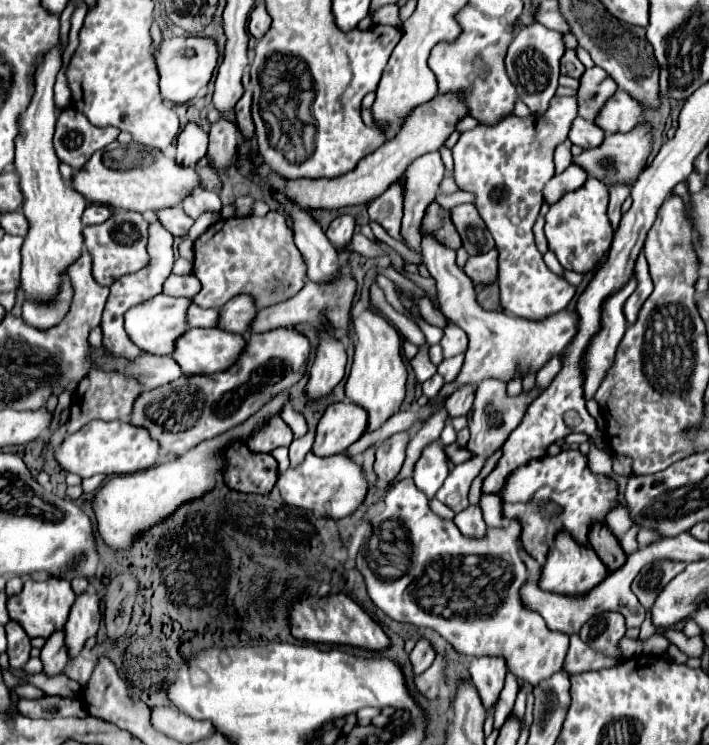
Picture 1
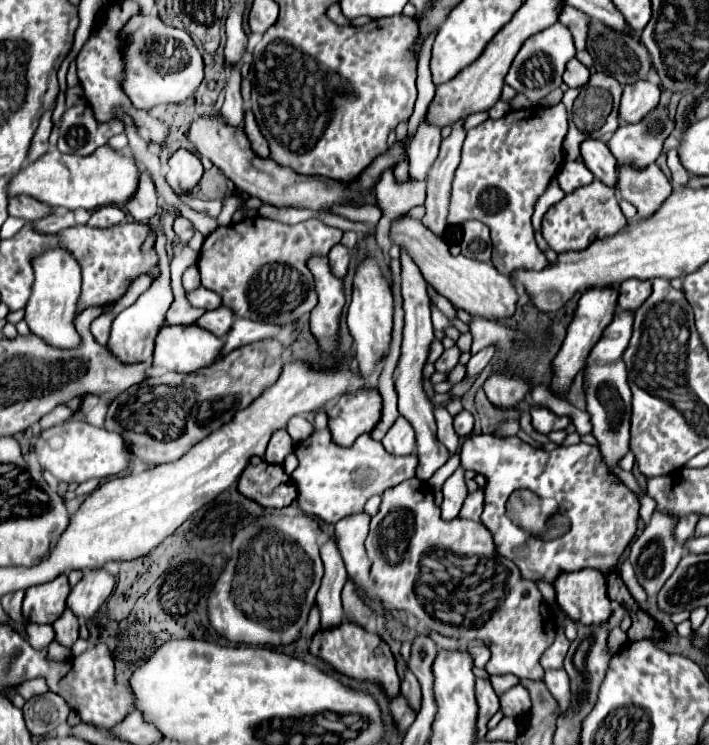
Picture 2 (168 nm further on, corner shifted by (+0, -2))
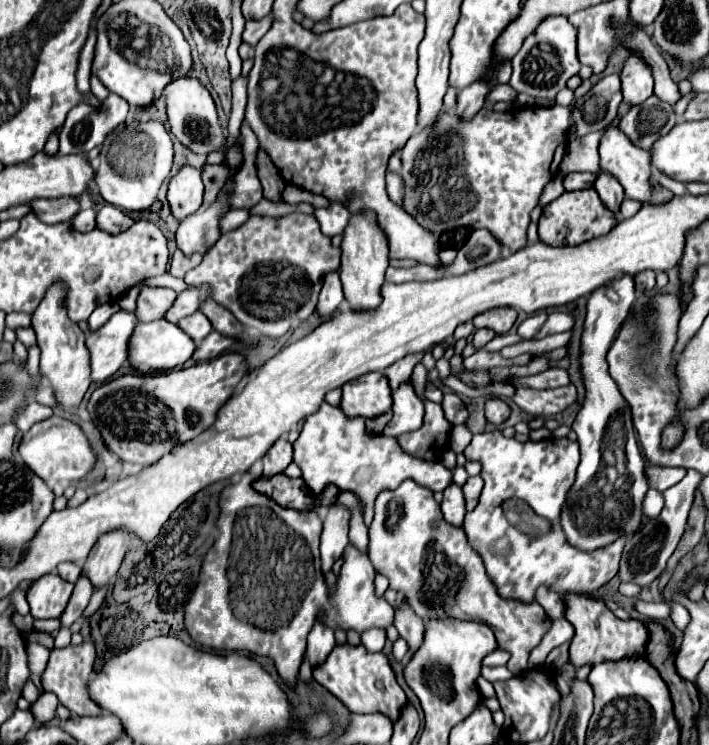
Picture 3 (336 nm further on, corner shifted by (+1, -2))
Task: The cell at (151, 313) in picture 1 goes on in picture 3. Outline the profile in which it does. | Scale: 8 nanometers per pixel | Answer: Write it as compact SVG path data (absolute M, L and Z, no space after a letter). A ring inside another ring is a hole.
M119 310L99 330L87 334L85 346L91 360L91 380L105 382L127 360L127 344L137 318L133 312Z

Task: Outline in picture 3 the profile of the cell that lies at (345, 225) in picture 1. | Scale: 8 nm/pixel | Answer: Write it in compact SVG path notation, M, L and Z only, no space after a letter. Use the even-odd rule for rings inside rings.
M331 272L325 276L325 284L321 288L319 294L319 302L317 302L317 314L331 318L337 310L337 306L343 302L343 288L341 288L341 280L337 272Z

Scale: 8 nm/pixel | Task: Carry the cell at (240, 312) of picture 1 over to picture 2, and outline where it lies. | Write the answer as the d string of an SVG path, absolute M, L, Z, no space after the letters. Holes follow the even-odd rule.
M216 308L216 310L208 310L196 324L206 328L208 332L212 332L218 338L224 338L226 332L230 332L230 324L234 322L234 312L230 312L230 308Z

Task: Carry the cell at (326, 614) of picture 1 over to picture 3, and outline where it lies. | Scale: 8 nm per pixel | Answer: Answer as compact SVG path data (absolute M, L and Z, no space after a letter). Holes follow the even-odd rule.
M335 646L325 664L313 670L313 678L327 688L335 698L339 698L351 712L365 712L365 714L387 714L391 722L397 722L401 710L407 704L407 696L395 680L395 674L389 666L389 660L383 652L367 652L363 646Z

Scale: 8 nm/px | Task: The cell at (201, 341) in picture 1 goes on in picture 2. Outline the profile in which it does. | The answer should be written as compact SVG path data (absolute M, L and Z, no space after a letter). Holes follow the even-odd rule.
M196 324L190 326L166 326L160 330L156 338L156 350L151 367L146 371L148 378L159 376L162 372L198 372L198 368L210 366L220 358L222 352L222 340L214 336L212 332L206 332L204 328L198 328Z

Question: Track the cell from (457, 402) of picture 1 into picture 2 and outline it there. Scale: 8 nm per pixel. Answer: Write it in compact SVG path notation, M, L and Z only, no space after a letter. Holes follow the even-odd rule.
M484 348L482 352L474 354L474 356L470 358L470 362L466 364L466 368L468 368L466 378L470 378L470 376L478 376L478 374L488 366L488 362L490 362L492 356L494 356L494 348Z

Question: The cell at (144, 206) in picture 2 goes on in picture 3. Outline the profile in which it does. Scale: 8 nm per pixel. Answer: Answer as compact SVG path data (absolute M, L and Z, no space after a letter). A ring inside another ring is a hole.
M149 120L149 122L121 124L103 140L99 160L101 164L95 168L93 178L101 198L107 204L123 208L127 212L141 212L153 204L159 186L171 172L173 144L169 132L161 122Z

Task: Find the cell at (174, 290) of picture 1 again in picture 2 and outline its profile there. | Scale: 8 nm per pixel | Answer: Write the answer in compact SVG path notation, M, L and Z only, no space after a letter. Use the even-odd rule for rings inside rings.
M198 286L196 290L186 292L186 298L188 298L190 304L194 304L196 308L214 310L214 308L220 306L220 298L218 298L214 292L210 292L208 288L202 288L202 286Z

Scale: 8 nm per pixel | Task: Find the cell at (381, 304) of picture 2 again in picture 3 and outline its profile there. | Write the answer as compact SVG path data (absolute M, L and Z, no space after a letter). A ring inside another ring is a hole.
M355 212L349 218L349 224L343 230L341 240L341 268L339 276L343 282L345 300L353 310L369 310L381 304L381 284L385 280L385 270L389 266L389 242L385 240L385 232L377 228L377 220L373 220L373 212Z

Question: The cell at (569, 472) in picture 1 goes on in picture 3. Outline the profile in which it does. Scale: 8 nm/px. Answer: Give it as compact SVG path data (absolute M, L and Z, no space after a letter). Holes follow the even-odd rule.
M493 430L475 434L471 444L465 448L465 458L481 462L481 476L485 480L485 486L475 510L465 514L463 530L469 546L473 546L481 556L487 576L491 576L501 598L529 604L535 602L535 590L539 586L547 586L559 594L597 592L617 574L625 536L617 538L607 548L583 552L569 546L559 526L559 514L565 504L569 486L575 482L575 470L579 466L577 442L571 442L567 438L517 442L515 438L505 438L501 430ZM509 498L527 502L535 514L549 520L551 530L535 538L519 532L513 524L509 524L501 508L501 504Z

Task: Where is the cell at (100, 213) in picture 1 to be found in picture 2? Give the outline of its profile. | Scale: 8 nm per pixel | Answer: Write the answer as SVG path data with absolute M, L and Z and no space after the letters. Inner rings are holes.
M102 206L102 208L92 212L92 216L88 220L88 226L110 228L110 226L114 226L118 222L124 222L124 220L126 220L126 214L118 206Z

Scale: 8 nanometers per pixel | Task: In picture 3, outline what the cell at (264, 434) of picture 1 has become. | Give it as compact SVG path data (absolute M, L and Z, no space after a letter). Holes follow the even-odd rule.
M279 438L271 446L271 450L263 456L263 474L267 478L283 474L285 468L291 464L291 460L293 460L293 446L285 438Z

